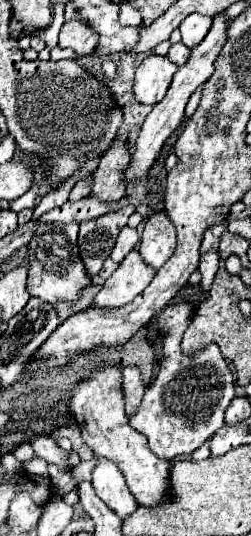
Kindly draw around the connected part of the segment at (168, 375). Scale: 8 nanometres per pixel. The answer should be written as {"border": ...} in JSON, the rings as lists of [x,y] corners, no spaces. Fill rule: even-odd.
{"border":[[[173,304],[167,306],[157,324],[167,330],[163,344],[163,362],[155,382],[147,388],[143,404],[135,416],[131,416],[131,426],[143,432],[149,440],[149,448],[165,460],[173,460],[181,454],[191,454],[209,436],[213,436],[223,426],[225,410],[233,400],[233,384],[229,366],[223,362],[217,346],[207,346],[201,354],[193,358],[181,354],[181,336],[193,318],[193,306]]]}

